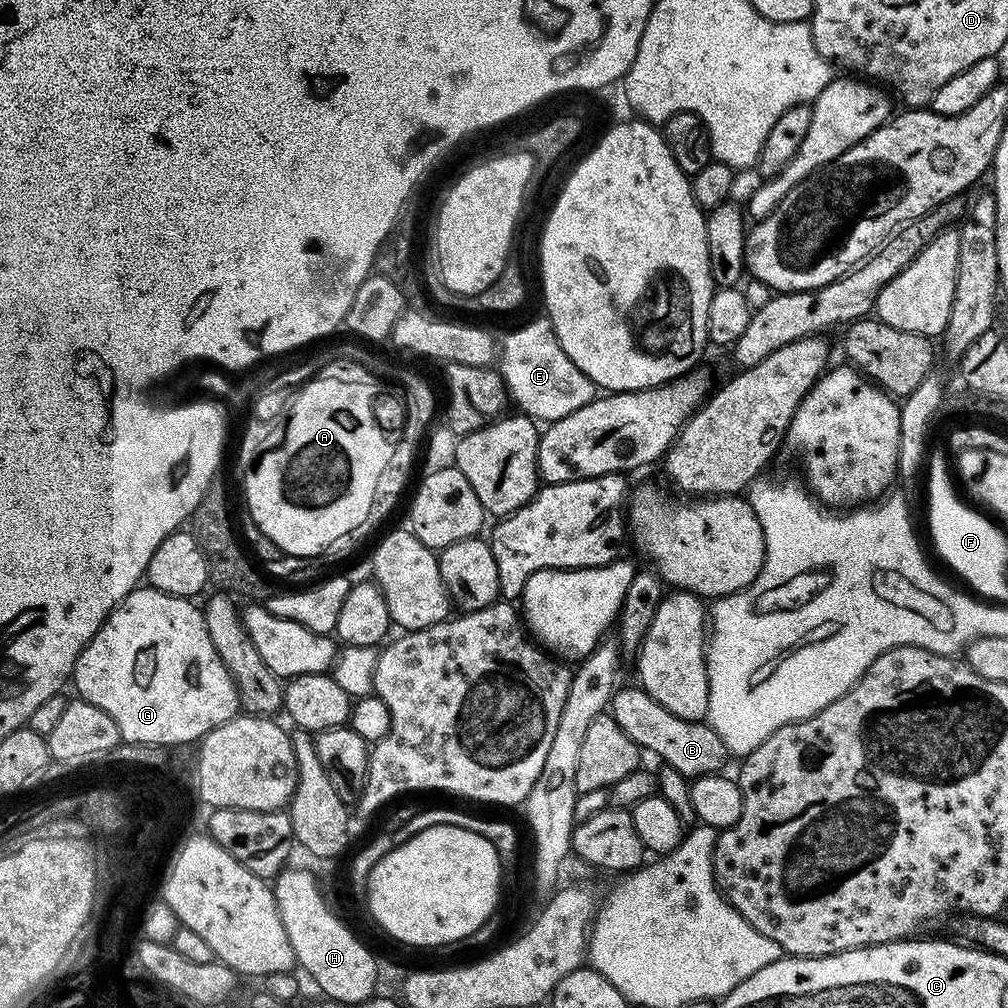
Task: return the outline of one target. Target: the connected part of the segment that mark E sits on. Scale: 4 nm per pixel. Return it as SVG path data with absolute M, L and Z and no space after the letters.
M546 316L508 333L503 340L501 338L498 344L498 371L511 401L518 404L517 409L532 419L548 424L588 405L598 392L589 376L583 374L562 350L553 332L552 321Z

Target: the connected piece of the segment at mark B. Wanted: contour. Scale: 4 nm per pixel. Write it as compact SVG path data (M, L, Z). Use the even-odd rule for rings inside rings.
M639 686L622 688L612 693L610 714L637 748L645 753L653 752L658 759L664 760L660 762L689 778L710 776L723 769L720 767L730 759L730 753L711 724L670 714L666 706L654 702L654 698Z

